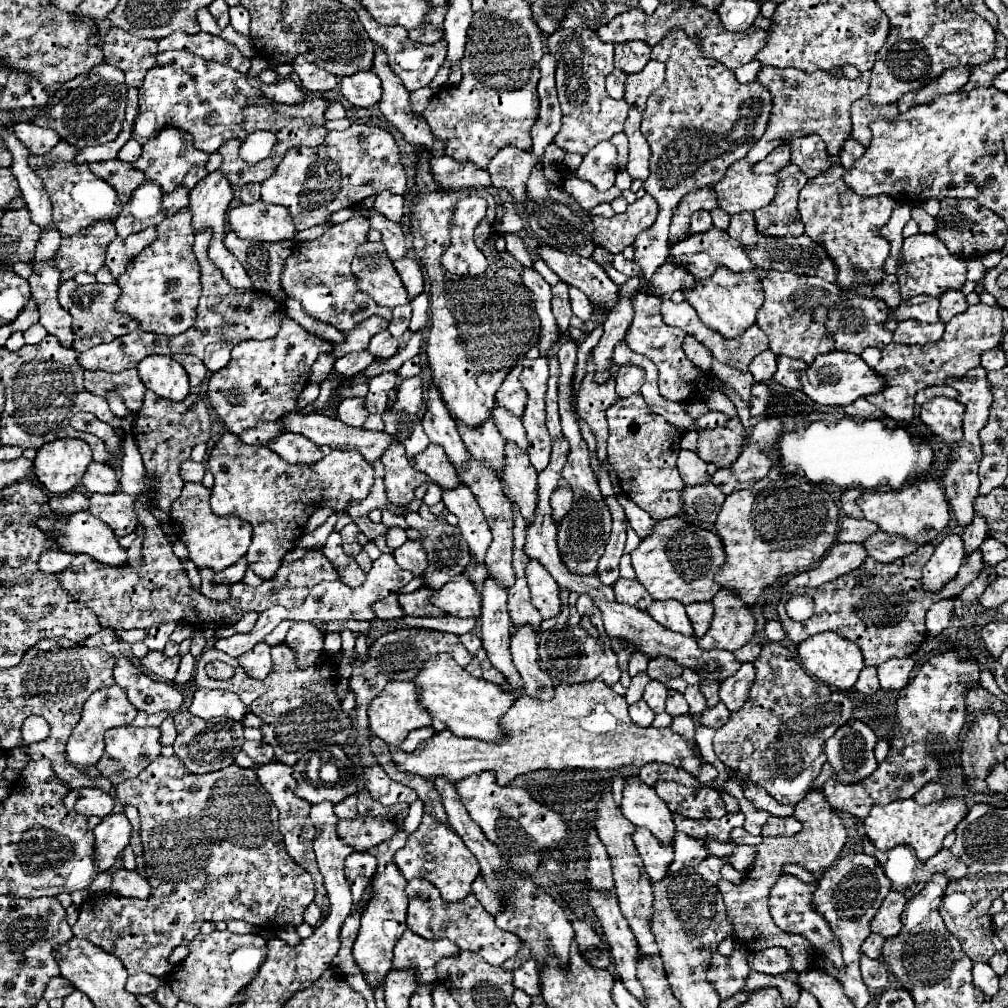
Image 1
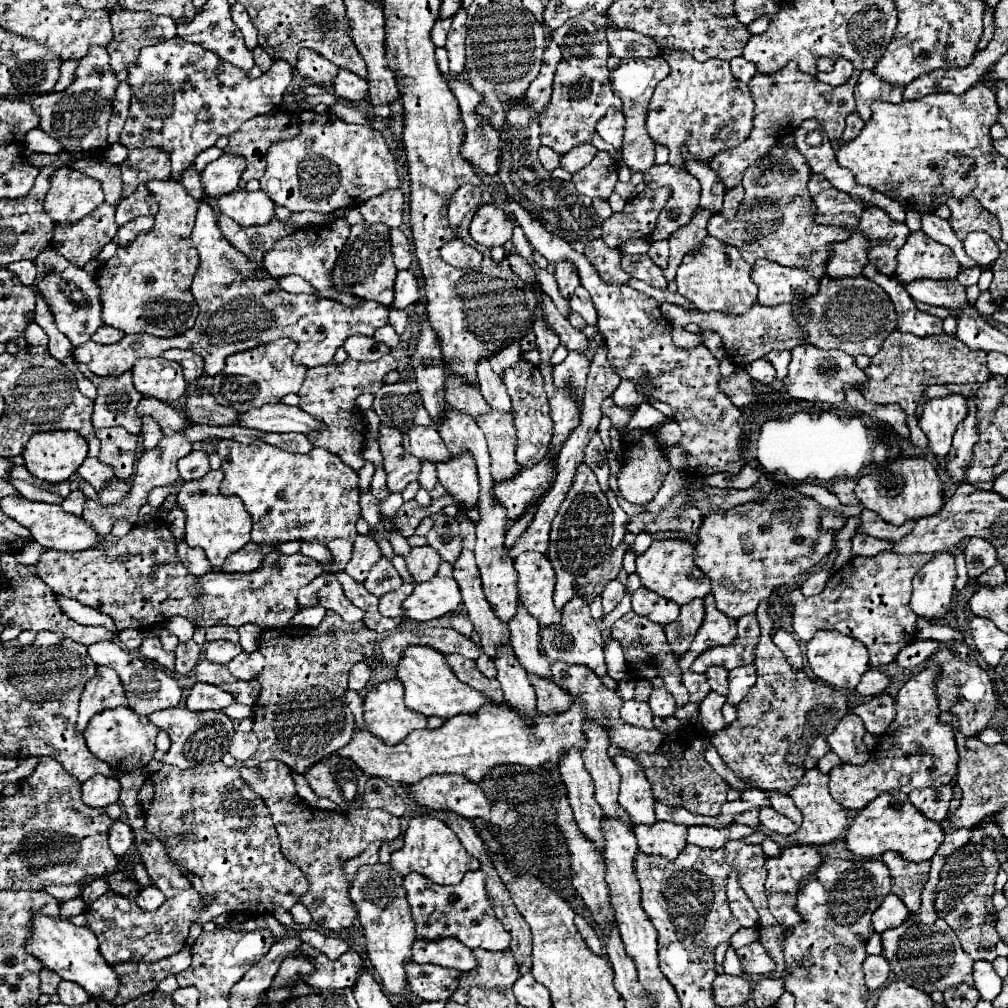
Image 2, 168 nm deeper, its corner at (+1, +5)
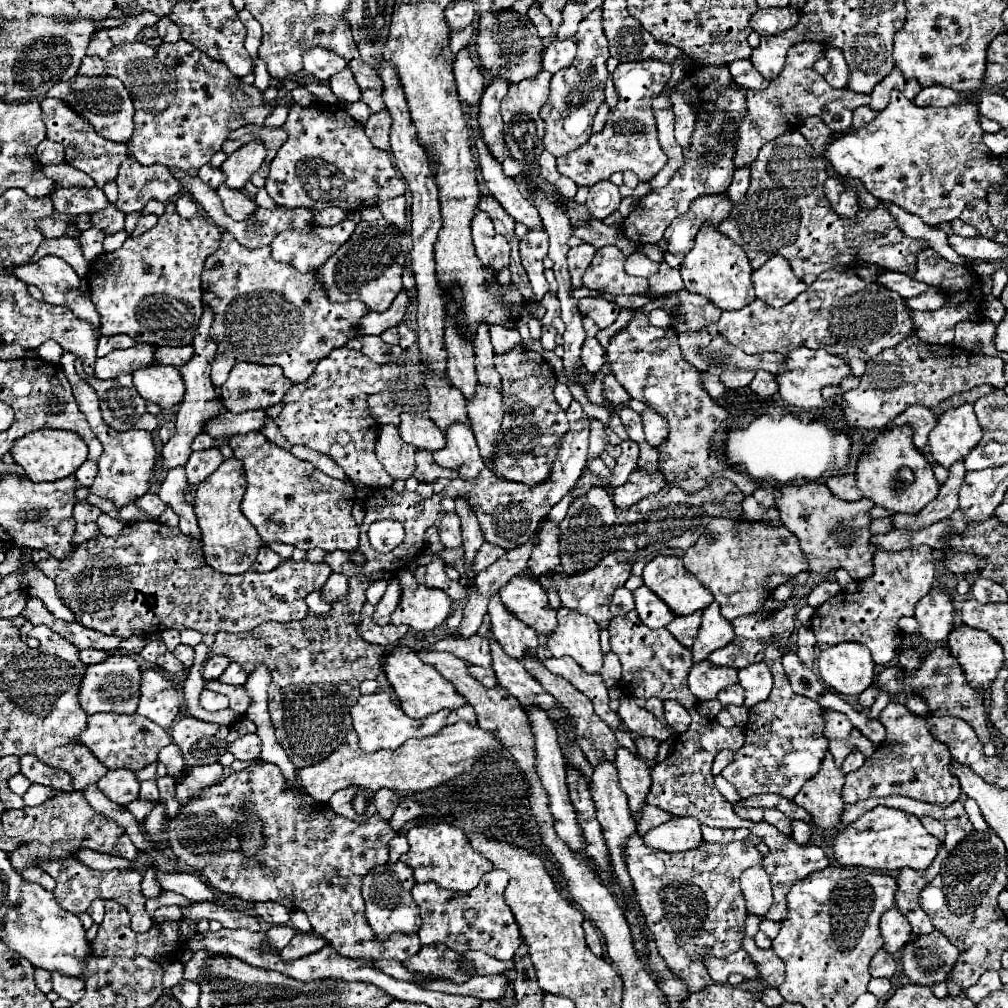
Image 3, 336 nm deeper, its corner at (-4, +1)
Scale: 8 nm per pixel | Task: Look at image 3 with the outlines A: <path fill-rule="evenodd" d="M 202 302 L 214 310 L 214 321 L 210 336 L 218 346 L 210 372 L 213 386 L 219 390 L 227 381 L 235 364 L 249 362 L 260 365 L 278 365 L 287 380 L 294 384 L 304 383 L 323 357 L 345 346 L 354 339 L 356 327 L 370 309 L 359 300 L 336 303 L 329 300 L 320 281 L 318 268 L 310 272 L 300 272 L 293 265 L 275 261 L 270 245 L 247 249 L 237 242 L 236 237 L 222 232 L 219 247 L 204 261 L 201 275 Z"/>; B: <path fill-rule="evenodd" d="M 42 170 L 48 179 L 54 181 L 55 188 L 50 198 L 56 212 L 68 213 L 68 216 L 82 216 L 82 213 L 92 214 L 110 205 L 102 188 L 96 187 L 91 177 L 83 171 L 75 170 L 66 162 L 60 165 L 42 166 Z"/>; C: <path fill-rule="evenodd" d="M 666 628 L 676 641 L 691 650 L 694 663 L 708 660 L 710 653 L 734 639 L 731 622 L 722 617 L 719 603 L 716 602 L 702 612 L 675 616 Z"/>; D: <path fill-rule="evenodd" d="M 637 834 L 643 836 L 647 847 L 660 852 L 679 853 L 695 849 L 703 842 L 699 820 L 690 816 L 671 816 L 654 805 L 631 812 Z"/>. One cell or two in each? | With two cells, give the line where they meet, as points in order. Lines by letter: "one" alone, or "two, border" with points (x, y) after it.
A: one
B: two, border (94, 186), (74, 186), (55, 187)
C: two, border (702, 612), (698, 630), (690, 646), (691, 649)
D: two, border (672, 817), (654, 826), (643, 836)

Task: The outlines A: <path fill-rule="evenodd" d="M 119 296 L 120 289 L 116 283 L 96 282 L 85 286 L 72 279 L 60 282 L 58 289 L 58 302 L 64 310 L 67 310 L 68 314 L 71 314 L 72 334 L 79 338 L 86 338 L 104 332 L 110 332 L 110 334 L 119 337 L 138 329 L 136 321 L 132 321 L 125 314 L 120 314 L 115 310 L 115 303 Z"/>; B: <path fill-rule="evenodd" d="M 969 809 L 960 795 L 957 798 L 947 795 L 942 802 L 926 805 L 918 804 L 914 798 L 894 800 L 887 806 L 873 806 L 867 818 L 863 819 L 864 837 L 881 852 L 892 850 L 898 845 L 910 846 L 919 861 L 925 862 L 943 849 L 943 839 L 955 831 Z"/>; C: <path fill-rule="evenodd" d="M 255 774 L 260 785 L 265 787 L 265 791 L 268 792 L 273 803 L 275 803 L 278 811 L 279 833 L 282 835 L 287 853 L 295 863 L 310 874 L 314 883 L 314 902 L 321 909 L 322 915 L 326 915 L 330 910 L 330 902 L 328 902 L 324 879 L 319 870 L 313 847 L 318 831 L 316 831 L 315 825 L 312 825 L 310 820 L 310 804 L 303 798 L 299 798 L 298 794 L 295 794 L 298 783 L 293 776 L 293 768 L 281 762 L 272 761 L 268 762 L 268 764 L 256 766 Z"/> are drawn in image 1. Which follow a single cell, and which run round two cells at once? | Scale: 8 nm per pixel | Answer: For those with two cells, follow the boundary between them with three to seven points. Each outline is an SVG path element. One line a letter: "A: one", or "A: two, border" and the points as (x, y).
A: one
B: one
C: one

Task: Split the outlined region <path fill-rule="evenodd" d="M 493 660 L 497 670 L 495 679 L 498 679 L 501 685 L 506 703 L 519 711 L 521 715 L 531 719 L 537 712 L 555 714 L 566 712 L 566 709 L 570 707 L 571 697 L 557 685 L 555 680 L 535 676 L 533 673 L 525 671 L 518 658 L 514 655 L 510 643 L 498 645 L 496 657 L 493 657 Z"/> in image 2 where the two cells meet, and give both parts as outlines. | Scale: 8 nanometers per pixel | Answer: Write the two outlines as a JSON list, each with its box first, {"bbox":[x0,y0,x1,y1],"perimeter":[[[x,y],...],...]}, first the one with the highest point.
[{"bbox":[493,643,537,719],"perimeter":[[[502,643],[497,647],[493,657],[499,684],[506,703],[519,711],[521,715],[531,719],[537,714],[537,697],[534,687],[527,680],[527,672],[514,655],[510,643]]]},{"bbox":[527,672,571,714],"perimeter":[[[527,672],[527,680],[535,690],[537,712],[555,714],[566,712],[570,707],[571,697],[557,685],[555,680],[535,676],[530,672]]]}]

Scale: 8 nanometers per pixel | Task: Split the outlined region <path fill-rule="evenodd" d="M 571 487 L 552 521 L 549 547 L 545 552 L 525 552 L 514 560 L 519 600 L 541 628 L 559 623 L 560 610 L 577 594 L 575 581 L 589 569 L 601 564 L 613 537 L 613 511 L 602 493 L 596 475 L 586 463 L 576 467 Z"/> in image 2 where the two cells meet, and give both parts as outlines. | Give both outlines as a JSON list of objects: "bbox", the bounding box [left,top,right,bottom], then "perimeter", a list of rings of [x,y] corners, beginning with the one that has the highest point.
[{"bbox":[547,463,613,610],"perimeter":[[[580,463],[575,474],[568,494],[552,521],[547,550],[548,560],[555,572],[553,600],[559,610],[577,594],[575,581],[578,577],[601,564],[601,557],[607,552],[613,537],[613,511],[596,475],[586,463]]]},{"bbox":[514,552,560,628],"perimeter":[[[525,552],[514,560],[519,600],[541,628],[559,623],[560,610],[556,609],[553,593],[555,572],[545,552]]]}]

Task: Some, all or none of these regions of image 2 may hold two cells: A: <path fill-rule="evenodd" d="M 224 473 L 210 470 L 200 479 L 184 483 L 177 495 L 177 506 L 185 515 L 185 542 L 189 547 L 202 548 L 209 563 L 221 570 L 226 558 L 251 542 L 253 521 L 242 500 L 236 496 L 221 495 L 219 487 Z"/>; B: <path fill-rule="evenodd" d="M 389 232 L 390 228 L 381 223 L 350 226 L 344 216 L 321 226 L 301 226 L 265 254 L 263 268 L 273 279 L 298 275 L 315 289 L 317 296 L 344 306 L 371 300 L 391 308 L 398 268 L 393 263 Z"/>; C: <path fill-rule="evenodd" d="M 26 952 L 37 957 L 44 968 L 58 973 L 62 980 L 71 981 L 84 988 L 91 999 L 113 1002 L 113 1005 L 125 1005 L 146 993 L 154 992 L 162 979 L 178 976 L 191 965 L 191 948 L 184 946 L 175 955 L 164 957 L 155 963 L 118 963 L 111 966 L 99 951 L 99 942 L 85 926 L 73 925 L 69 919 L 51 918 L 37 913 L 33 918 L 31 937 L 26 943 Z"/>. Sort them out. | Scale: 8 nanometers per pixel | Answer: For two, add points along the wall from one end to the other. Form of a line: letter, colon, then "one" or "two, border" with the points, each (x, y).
A: one
B: two, border (351, 226), (350, 232), (335, 260), (330, 278), (337, 289), (360, 296), (363, 299)
C: two, border (114, 966), (114, 972), (118, 979), (118, 988), (113, 1001)

